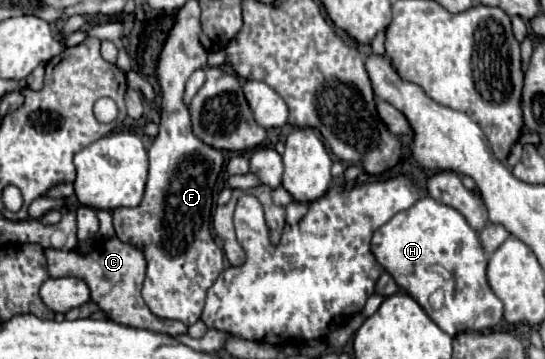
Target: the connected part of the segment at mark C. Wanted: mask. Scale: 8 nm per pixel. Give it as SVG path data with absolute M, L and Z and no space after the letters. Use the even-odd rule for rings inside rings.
M112 237L108 241L98 243L90 253L80 253L76 249L64 251L64 249L46 249L48 259L48 271L50 277L80 277L88 283L92 301L106 311L106 315L128 327L142 327L146 331L166 331L166 335L182 335L186 333L186 325L172 319L160 319L156 317L148 305L142 299L142 283L146 275L146 259L138 247L132 243L124 243L118 237Z

